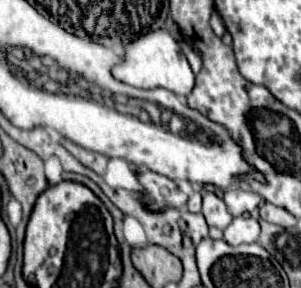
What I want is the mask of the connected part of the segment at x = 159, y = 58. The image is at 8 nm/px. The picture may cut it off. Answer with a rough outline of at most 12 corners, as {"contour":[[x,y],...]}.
{"contour":[[169,31],[127,45],[113,77],[189,95],[195,75]]}

